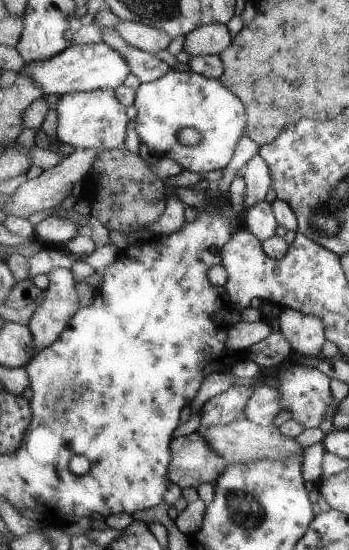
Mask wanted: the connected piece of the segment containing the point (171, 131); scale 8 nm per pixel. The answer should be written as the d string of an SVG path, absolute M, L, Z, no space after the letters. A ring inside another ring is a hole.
M173 68L165 77L154 82L144 83L138 89L135 105L140 111L136 122L142 142L158 158L168 157L177 161L183 167L183 171L187 169L187 171L201 174L215 169L225 169L233 161L239 141L243 137L249 136L250 115L246 103L235 95L234 91L225 87L222 80L209 79L190 68ZM189 128L197 128L204 135L204 139L198 146L188 146L180 138L182 131Z

